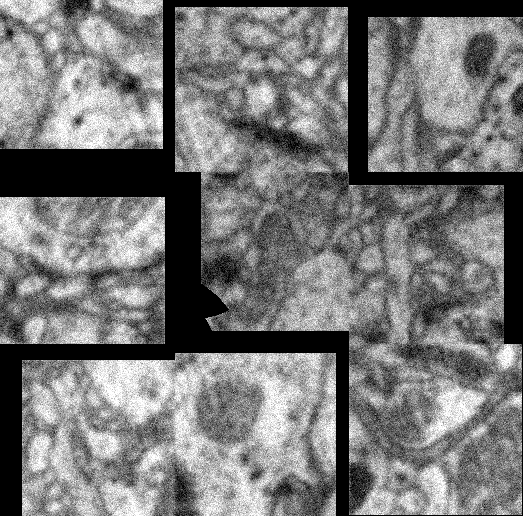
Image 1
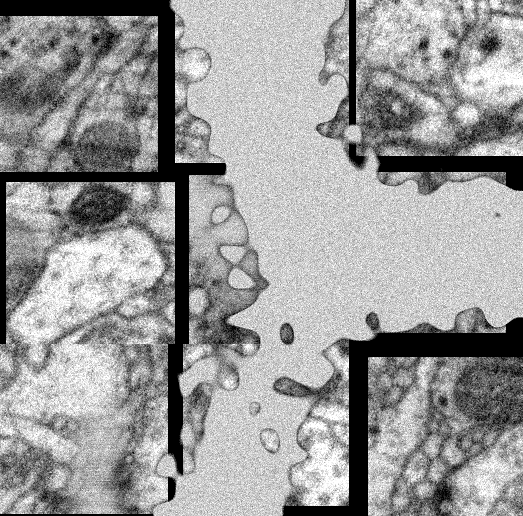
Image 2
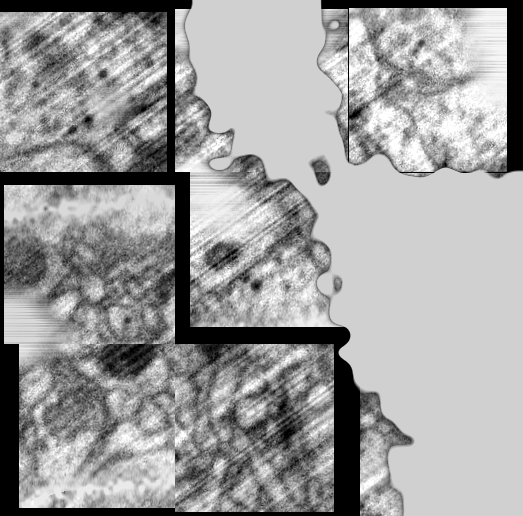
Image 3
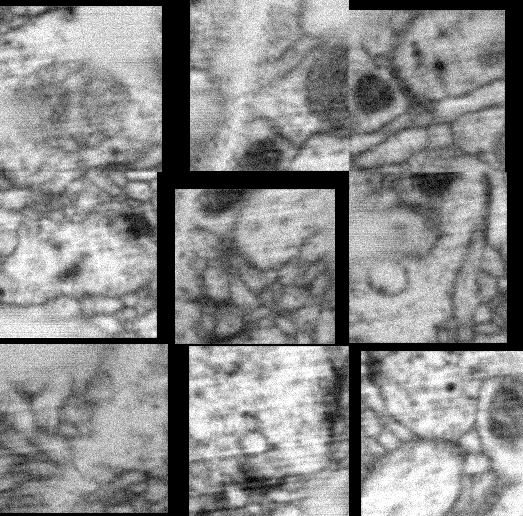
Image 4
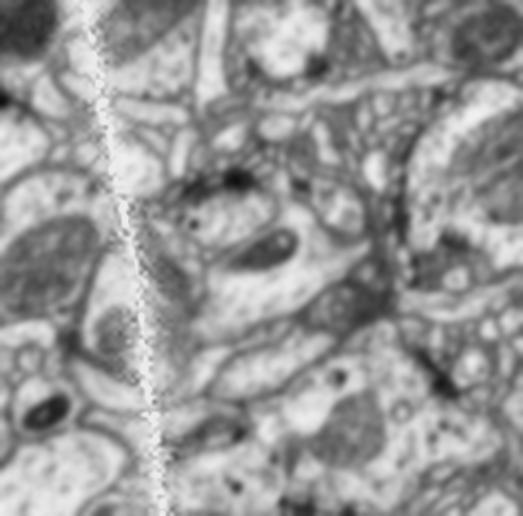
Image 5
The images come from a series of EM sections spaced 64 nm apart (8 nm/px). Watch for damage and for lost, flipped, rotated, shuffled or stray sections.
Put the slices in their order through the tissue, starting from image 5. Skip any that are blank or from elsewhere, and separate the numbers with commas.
5, 1, 3, 2, 4

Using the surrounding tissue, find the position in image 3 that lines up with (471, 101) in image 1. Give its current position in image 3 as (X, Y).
(277, 242)

